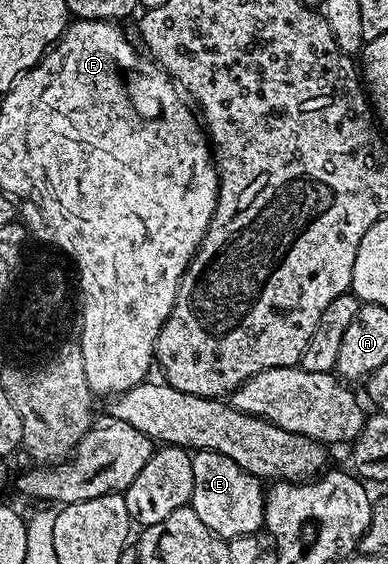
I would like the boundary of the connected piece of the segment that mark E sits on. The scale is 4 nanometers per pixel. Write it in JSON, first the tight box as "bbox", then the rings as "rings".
{"bbox":[189,450,265,540],"rings":[[[196,450],[191,454],[191,467],[193,468],[193,492],[189,505],[197,517],[205,523],[219,538],[230,540],[247,535],[258,535],[264,529],[263,524],[263,500],[265,486],[260,479],[253,477],[245,468],[233,464],[229,456],[221,456],[221,452],[209,452],[208,450]]]}

